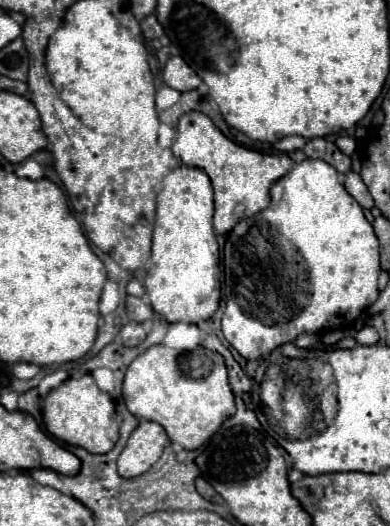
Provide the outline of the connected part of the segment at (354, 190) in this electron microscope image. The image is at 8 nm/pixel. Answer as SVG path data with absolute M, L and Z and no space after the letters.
M349 169L349 171L345 173L345 177L343 177L343 187L345 187L345 191L347 191L361 207L365 207L365 209L373 207L373 197L371 197L371 193L367 191L367 187L365 187L365 183L363 183L363 179L361 179L359 173L355 173L355 171Z

